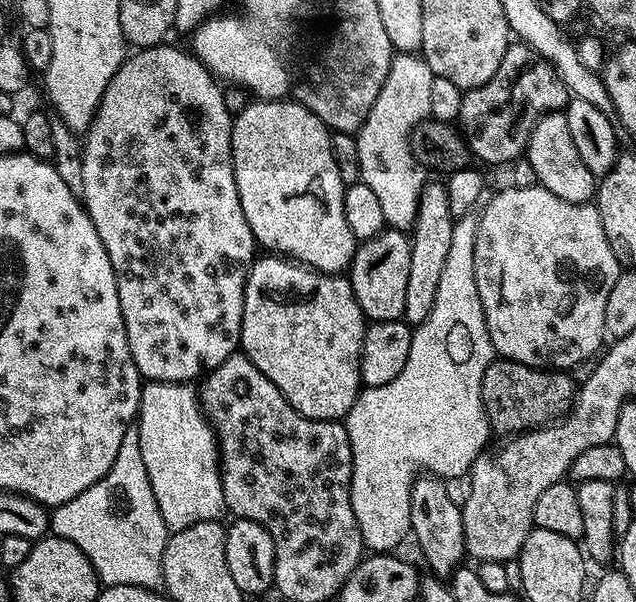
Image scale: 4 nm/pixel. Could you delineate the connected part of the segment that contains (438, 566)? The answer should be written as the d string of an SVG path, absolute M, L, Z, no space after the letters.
M418 476L410 487L411 512L410 527L412 538L418 541L422 554L430 564L429 570L435 577L449 577L459 565L461 558L467 557L466 537L462 523L462 508L446 491L447 483L437 476Z

